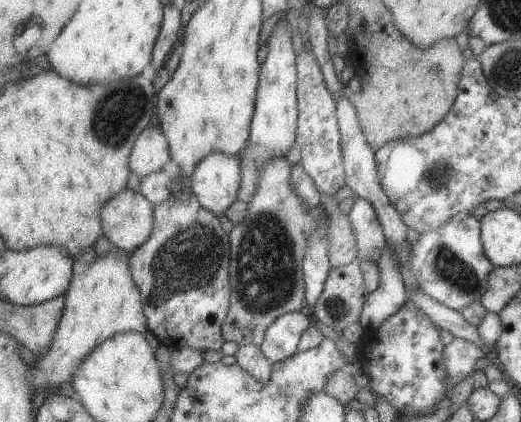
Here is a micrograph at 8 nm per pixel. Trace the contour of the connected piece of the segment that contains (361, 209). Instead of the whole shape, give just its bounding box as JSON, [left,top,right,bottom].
[347,198,386,263]

